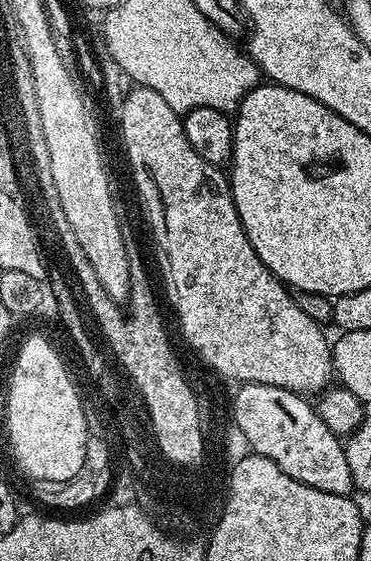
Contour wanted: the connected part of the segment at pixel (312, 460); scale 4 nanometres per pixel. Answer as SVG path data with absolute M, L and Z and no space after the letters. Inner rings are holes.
M244 383L237 390L232 400L232 410L237 414L233 426L246 438L250 446L247 448L253 454L276 461L288 477L312 489L337 495L350 495L355 490L343 440L324 425L317 410L311 404L309 407L303 396L276 385L259 383Z

